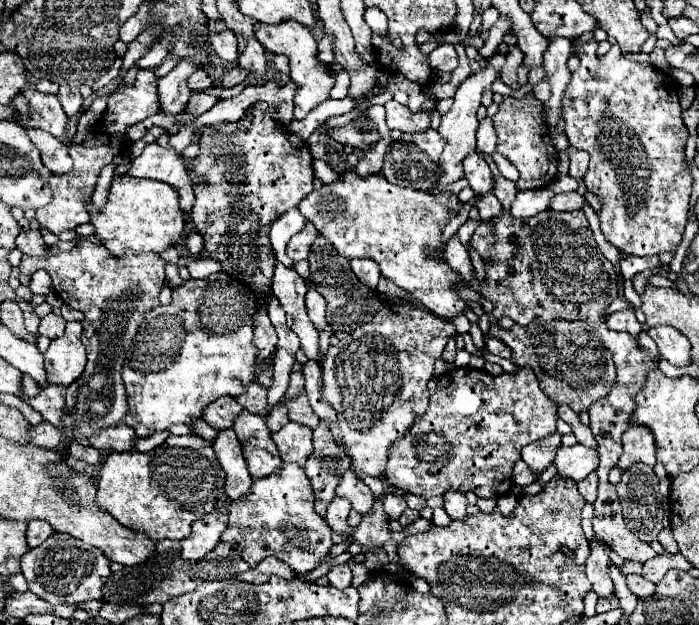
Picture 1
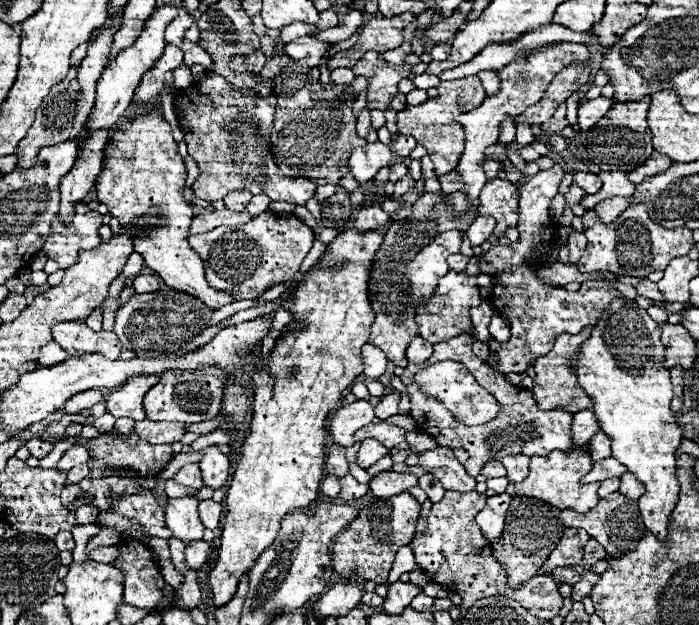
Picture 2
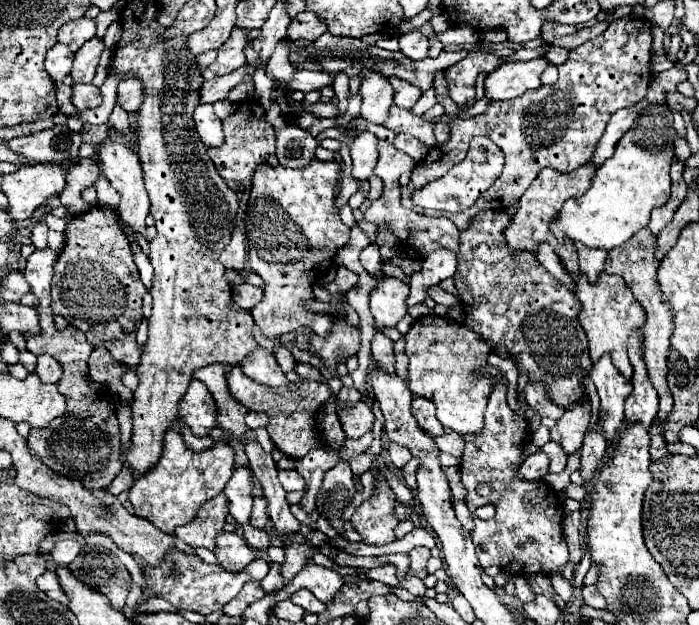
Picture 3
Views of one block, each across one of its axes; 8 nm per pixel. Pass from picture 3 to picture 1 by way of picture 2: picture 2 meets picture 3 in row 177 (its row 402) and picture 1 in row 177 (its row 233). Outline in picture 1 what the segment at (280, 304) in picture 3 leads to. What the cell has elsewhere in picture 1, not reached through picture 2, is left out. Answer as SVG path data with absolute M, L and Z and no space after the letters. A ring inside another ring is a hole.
M346 172L340 182L312 190L300 202L302 216L336 246L340 256L348 260L376 260L382 276L396 282L396 286L410 292L430 312L442 318L456 318L470 308L468 302L482 300L482 296L464 284L462 276L444 260L442 230L458 216L460 208L462 202L452 192L434 196L430 192L394 186L384 174L360 178L356 172Z

